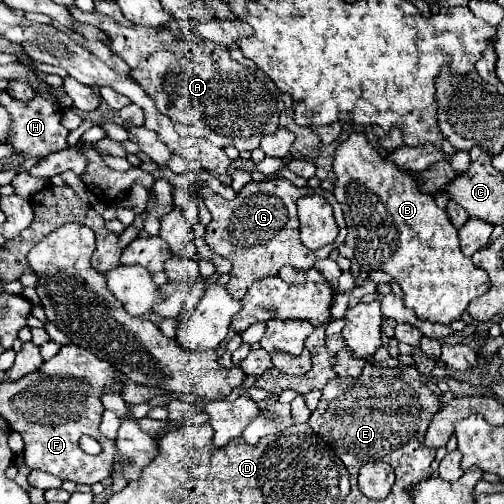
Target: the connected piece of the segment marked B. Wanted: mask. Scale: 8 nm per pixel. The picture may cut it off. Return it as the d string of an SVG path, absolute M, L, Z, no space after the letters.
M353 132L345 142L341 142L333 160L333 172L337 174L333 194L343 208L349 230L345 242L353 248L355 260L361 266L387 272L401 286L405 294L405 306L411 308L419 320L449 326L453 320L459 320L463 316L473 298L485 294L491 288L487 272L475 268L471 258L465 258L461 254L457 230L451 224L447 212L435 204L433 196L419 192L415 180L409 174L397 170L393 162L383 160L363 134Z

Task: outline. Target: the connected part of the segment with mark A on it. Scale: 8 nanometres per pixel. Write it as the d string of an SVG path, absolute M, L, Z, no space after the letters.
M71 8L71 14L79 22L93 24L109 34L111 48L119 54L131 68L131 76L145 88L145 92L153 98L159 112L165 112L175 122L175 128L181 136L199 136L213 146L235 146L237 150L255 150L263 136L275 132L279 128L279 114L285 108L281 100L281 92L273 84L273 80L261 70L249 70L235 62L229 56L229 50L217 46L215 42L203 40L191 30L169 30L169 28L145 28L145 26L123 26L109 16L101 16L97 12L85 14L77 8Z

